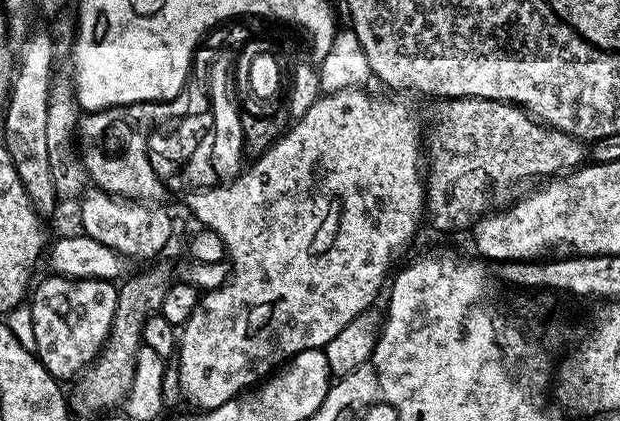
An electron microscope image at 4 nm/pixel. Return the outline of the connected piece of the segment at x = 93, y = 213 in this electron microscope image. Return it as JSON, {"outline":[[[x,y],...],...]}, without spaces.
{"outline":[[[98,189],[85,190],[79,205],[82,234],[91,236],[128,260],[151,259],[171,239],[171,219],[166,209],[159,207],[163,205],[151,201],[124,201]]]}

